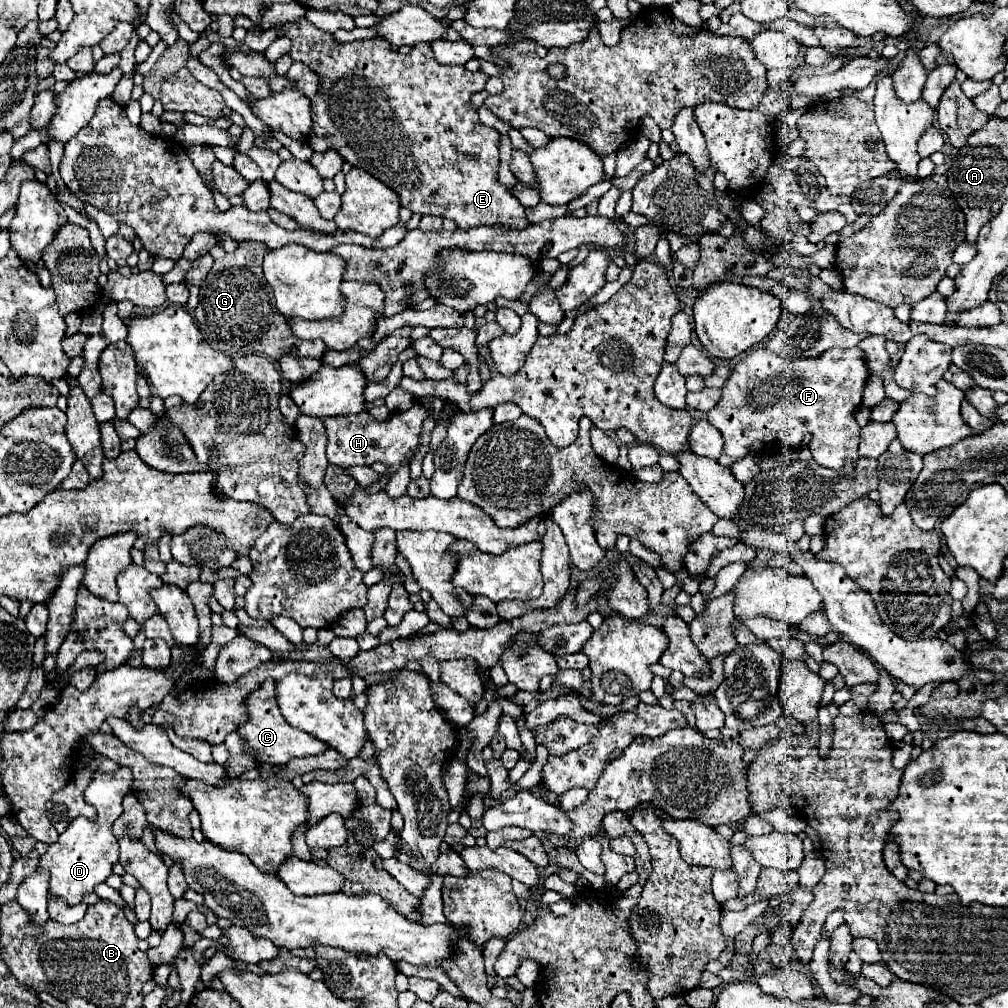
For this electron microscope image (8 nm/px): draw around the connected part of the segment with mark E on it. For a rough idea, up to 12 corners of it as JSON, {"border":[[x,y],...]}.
{"border":[[275,24],[335,148],[421,216],[523,230],[485,72]]}

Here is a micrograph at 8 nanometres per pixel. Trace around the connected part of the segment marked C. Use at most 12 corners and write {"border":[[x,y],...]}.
{"border":[[269,678],[245,698],[237,728],[257,762],[287,764],[325,752],[287,724]]}

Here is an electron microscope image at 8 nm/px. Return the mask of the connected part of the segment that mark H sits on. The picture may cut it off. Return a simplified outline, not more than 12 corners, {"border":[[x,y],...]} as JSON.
{"border":[[423,406],[377,421],[367,410],[325,418],[327,460],[383,462],[379,492],[419,448]]}

